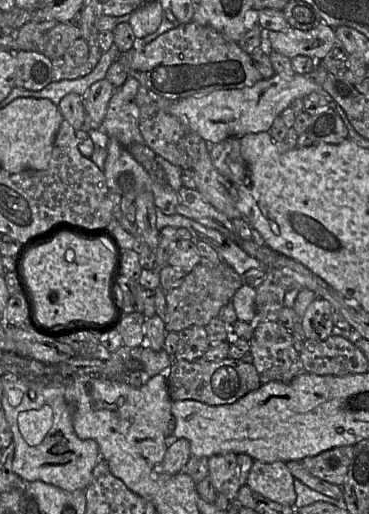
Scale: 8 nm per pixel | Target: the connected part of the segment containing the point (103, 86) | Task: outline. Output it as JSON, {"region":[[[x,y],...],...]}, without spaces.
{"region":[[[106,79],[93,83],[81,96],[85,112],[92,122],[92,129],[97,129],[103,122],[109,102],[116,88]]]}

